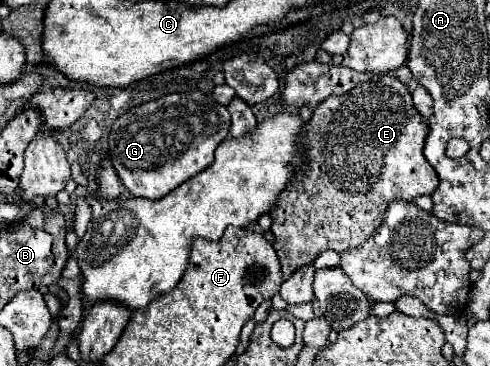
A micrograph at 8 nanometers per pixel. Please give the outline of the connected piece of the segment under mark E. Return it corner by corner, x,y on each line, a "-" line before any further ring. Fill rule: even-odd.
381,75
375,81
361,83
341,97
327,97
313,109
311,119
301,129
299,141
307,157
289,179
289,185
279,193
277,207
271,211
271,233
275,237
273,247
283,265
283,279
301,265
313,263
325,249
343,253
345,249
361,247
361,243
381,225
389,201
413,201
419,195
435,193
439,177
423,155
427,133
427,119
423,119
415,109
411,91
393,75

